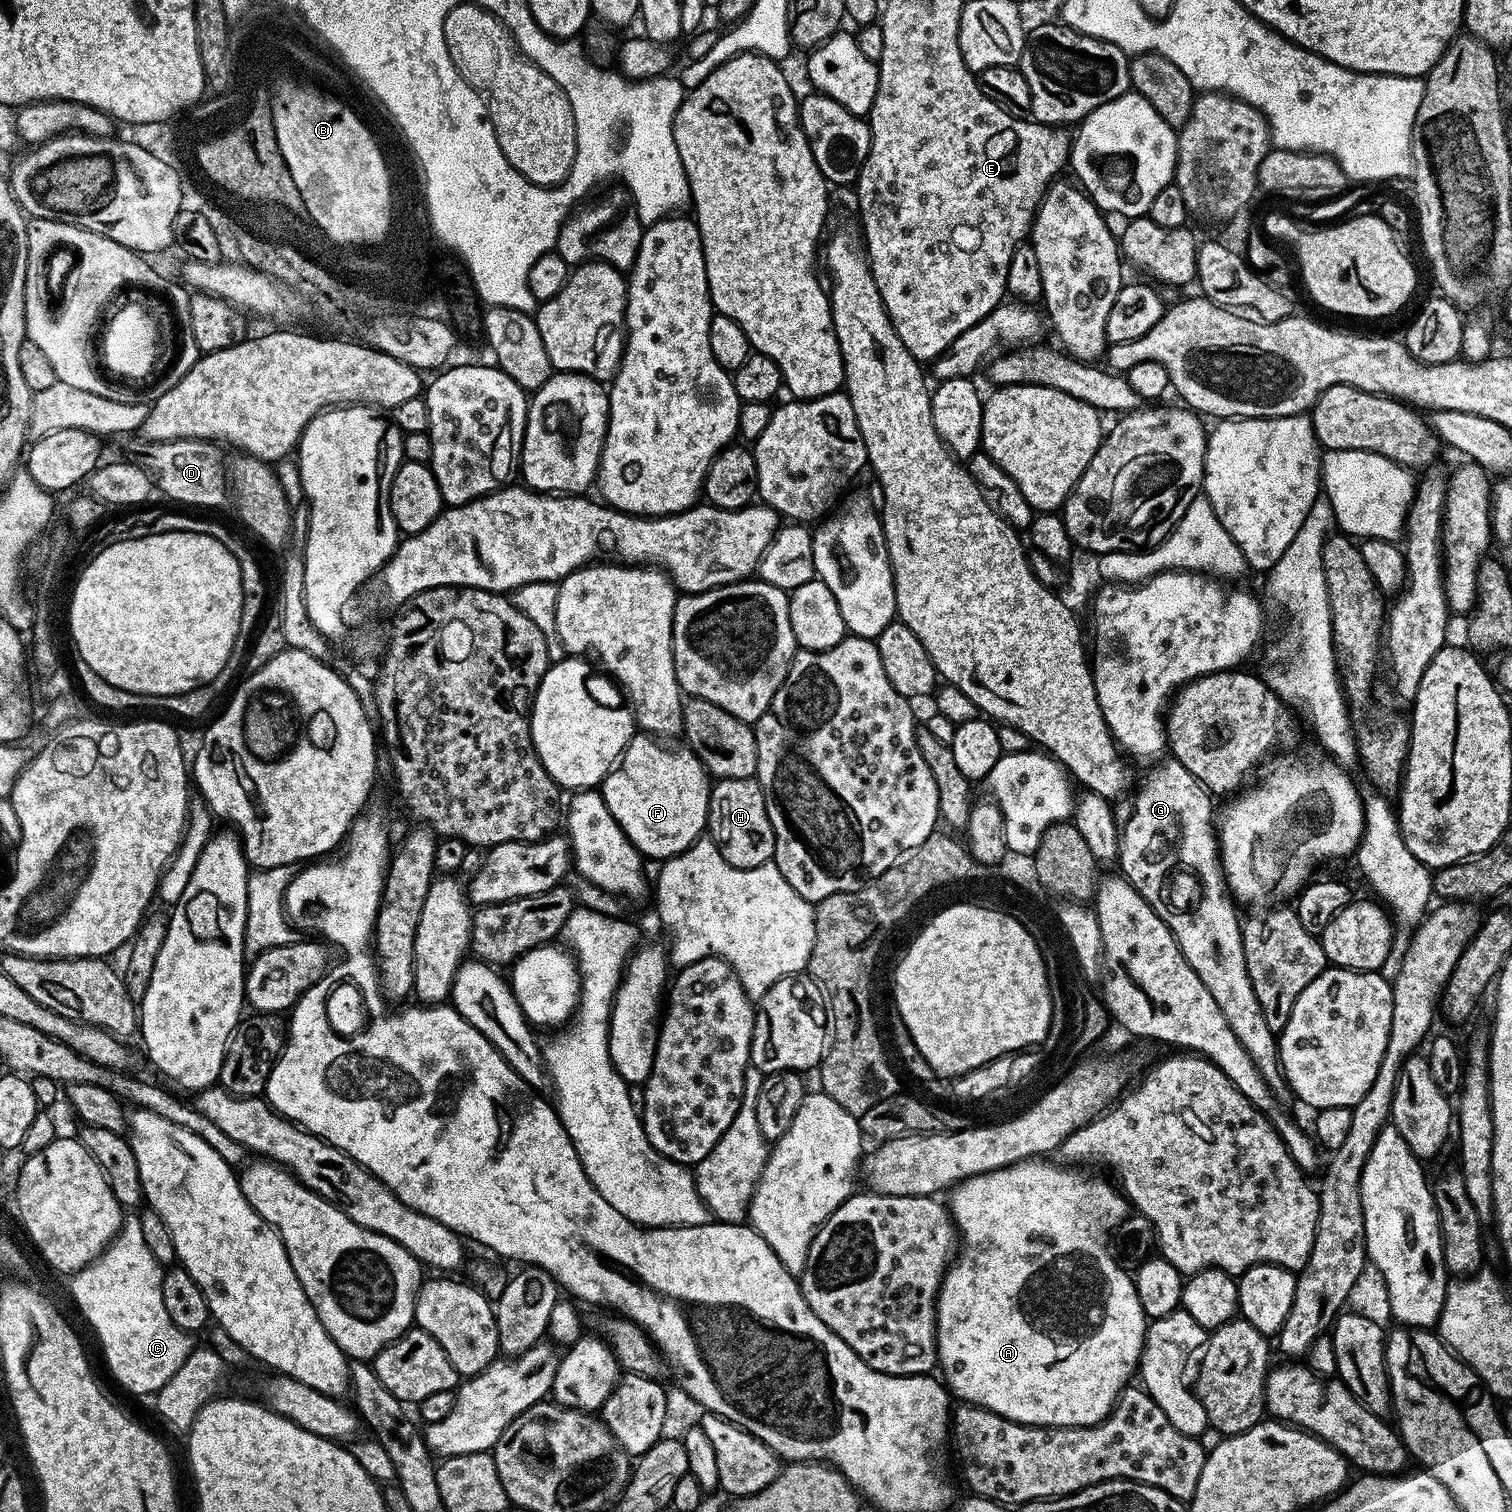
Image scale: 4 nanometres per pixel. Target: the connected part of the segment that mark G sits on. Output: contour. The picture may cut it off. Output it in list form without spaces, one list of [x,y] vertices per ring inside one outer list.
[[[1164,758],[1153,763],[1152,766],[1153,768],[1141,778],[1140,785],[1138,785],[1139,780],[1135,785],[1136,793],[1134,793],[1134,788],[1131,795],[1121,799],[1114,808],[1116,824],[1120,828],[1118,834],[1119,871],[1125,880],[1131,882],[1134,890],[1138,890],[1138,894],[1142,894],[1146,902],[1150,902],[1154,914],[1158,914],[1158,918],[1166,922],[1186,962],[1190,962],[1194,974],[1202,978],[1202,986],[1206,986],[1214,1002],[1218,1002],[1218,1010],[1222,1010],[1222,1018],[1226,1018],[1230,1030],[1234,1030],[1234,1038],[1242,1042],[1246,1054],[1254,1058],[1254,1066],[1258,1066],[1265,1082],[1273,1090],[1280,1090],[1280,1087],[1283,1089],[1286,1081],[1284,1073],[1280,1070],[1278,1036],[1270,1030],[1270,1026],[1266,1026],[1266,1014],[1262,1014],[1258,994],[1254,994],[1254,986],[1250,986],[1244,957],[1242,920],[1241,917],[1236,917],[1237,905],[1229,893],[1220,862],[1214,812],[1212,816],[1214,797],[1202,782],[1198,782],[1198,778],[1194,778],[1194,774],[1190,774],[1190,770],[1186,770],[1186,766],[1182,766],[1182,762]]]

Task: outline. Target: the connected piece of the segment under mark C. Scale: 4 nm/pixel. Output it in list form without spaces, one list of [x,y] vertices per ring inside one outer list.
[[[125,1219],[121,1223],[116,1239],[104,1249],[103,1254],[92,1264],[87,1264],[81,1272],[75,1273],[72,1280],[72,1300],[80,1307],[82,1315],[88,1319],[90,1327],[100,1339],[100,1348],[104,1351],[104,1360],[112,1371],[112,1376],[128,1392],[136,1396],[151,1397],[177,1373],[194,1349],[193,1337],[184,1332],[166,1314],[162,1302],[162,1282],[165,1269],[150,1254],[146,1242],[142,1242],[142,1226],[139,1219]]]

